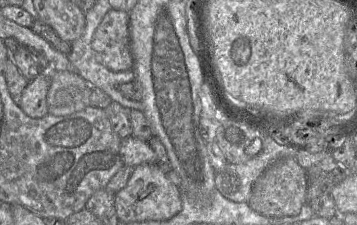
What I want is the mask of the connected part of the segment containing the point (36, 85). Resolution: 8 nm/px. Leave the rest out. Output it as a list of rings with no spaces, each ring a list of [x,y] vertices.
[[[44,72],[29,81],[22,92],[20,108],[31,118],[42,118],[48,114],[46,97],[50,85],[50,72]]]

